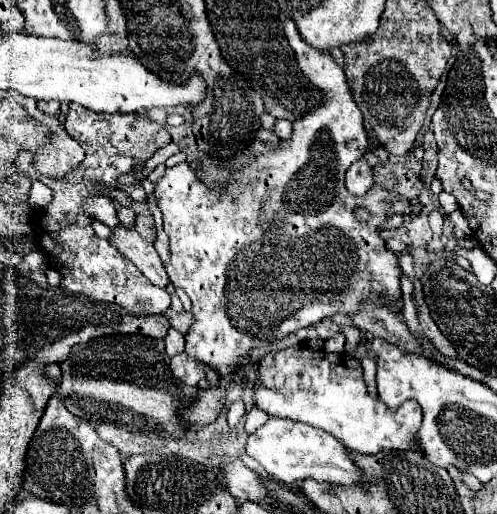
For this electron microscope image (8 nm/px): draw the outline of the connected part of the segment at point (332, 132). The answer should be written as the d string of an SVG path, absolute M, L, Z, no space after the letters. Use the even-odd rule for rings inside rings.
M288 16L284 32L296 52L300 70L324 92L324 104L308 116L292 122L292 136L288 140L280 140L276 150L254 156L232 176L232 180L226 182L222 190L208 188L202 180L198 180L188 162L166 168L166 174L156 182L154 190L164 216L164 232L170 236L170 260L166 264L168 278L174 288L184 290L192 300L194 322L186 332L184 352L220 374L220 386L216 390L202 390L200 398L182 412L184 422L194 430L200 430L218 418L226 386L234 372L238 372L238 360L248 358L252 362L248 356L252 348L260 348L262 344L282 338L298 328L318 324L322 318L330 318L334 314L356 314L366 302L388 308L386 300L396 300L398 310L402 312L404 308L400 290L402 270L396 254L390 252L386 242L380 238L380 230L390 216L410 214L410 202L376 184L360 198L346 190L346 170L368 150L362 112L352 100L344 70L334 62L334 58L328 52L306 44ZM358 206L370 210L372 214L366 224L358 222L352 214Z

